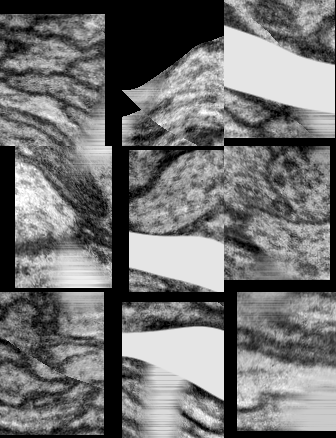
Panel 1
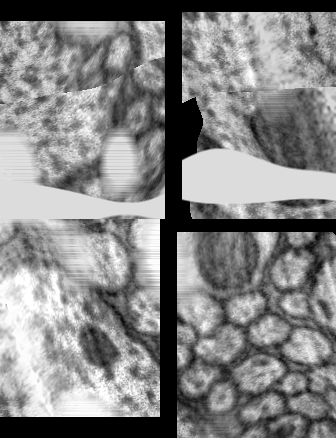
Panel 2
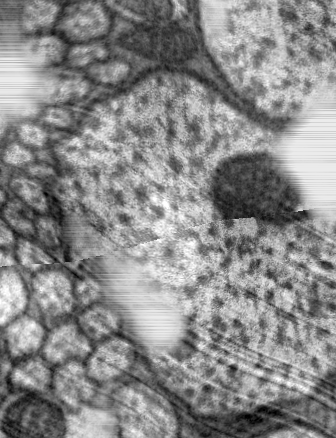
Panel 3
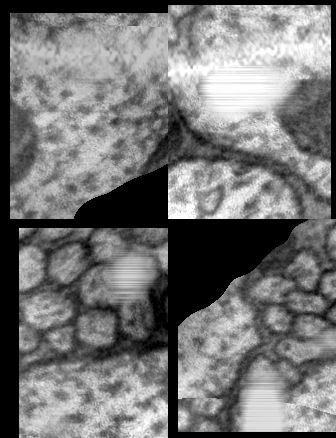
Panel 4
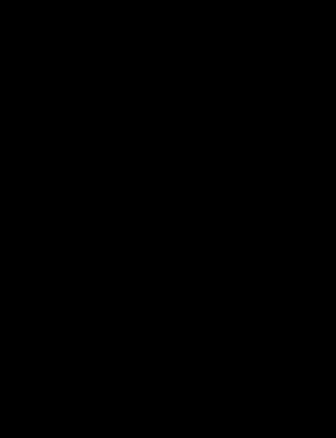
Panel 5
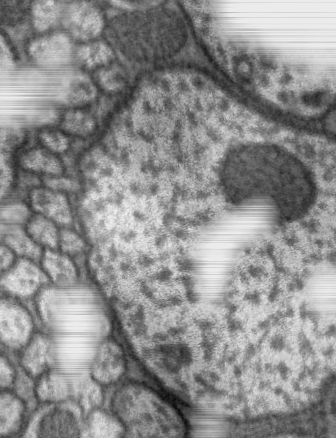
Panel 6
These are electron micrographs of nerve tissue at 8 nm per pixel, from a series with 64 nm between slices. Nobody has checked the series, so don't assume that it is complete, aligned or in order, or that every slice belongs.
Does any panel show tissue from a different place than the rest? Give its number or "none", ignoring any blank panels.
1

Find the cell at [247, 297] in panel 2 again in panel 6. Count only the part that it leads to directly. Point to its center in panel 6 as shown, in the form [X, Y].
[55, 387]

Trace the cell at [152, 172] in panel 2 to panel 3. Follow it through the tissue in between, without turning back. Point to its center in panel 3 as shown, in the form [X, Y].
[59, 88]

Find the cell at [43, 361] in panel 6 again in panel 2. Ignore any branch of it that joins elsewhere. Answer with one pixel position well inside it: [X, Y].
[267, 331]

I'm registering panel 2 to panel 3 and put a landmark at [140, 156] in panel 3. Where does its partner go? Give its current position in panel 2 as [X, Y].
[47, 117]

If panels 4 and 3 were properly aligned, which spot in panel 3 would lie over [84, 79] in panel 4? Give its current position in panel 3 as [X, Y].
[282, 283]

